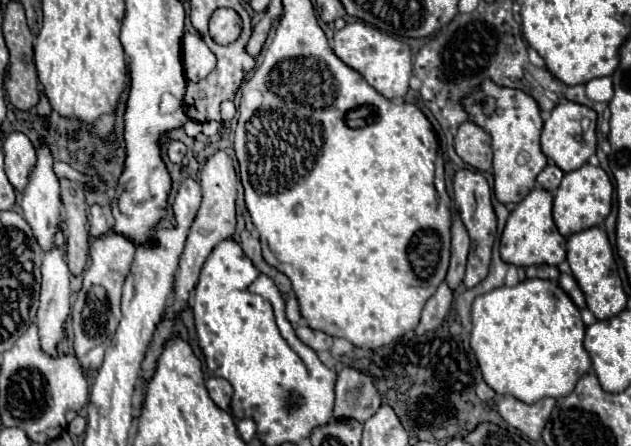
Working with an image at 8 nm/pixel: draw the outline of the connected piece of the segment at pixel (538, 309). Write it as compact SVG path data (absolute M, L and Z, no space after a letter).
M527 279L515 287L493 289L473 301L471 315L471 349L477 357L485 383L497 395L511 395L523 403L535 403L543 397L565 397L573 391L577 379L591 369L591 357L583 347L585 325L581 321L581 313L569 295L553 281Z

